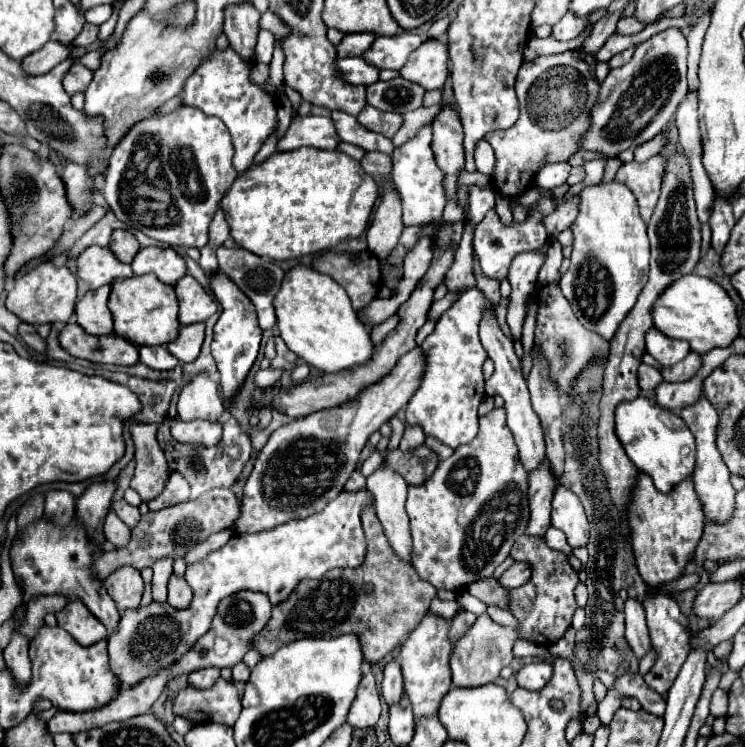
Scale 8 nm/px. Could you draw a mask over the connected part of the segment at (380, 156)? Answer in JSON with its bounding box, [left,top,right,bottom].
[360,153,392,185]

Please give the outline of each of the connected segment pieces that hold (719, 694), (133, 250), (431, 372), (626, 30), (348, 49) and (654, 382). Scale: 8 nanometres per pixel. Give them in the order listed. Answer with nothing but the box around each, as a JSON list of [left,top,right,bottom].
[[710,689,728,719],[110,229,140,263],[406,289,494,447],[618,17,646,35],[338,33,376,57],[638,365,662,405]]

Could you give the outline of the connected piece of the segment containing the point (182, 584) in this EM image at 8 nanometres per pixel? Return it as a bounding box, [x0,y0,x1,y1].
[168,575,192,609]

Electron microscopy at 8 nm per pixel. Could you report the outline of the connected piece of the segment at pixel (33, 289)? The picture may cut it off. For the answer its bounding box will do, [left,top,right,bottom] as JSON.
[6,261,78,325]

